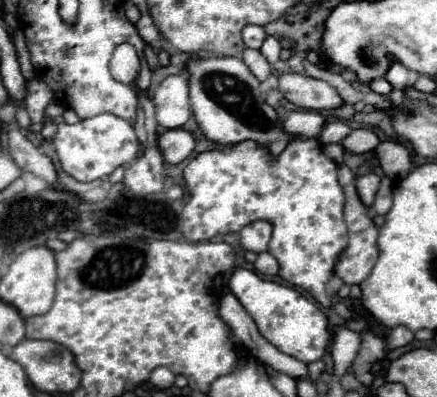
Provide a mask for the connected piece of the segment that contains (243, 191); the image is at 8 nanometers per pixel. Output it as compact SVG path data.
M296 137L278 159L254 141L224 151L200 153L184 169L188 201L184 205L182 235L198 243L218 233L236 233L258 219L272 221L272 255L280 263L278 275L290 285L308 291L324 309L330 309L332 303L324 285L334 275L340 249L348 245L342 219L344 193L338 185L334 161L322 153L316 139L304 137Z

